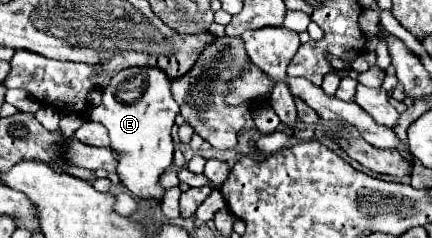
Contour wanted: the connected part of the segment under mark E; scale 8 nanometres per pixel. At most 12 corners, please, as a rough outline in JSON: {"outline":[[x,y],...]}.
{"outline":[[123,69],[89,119],[117,175],[163,199],[179,105],[163,69]]}

